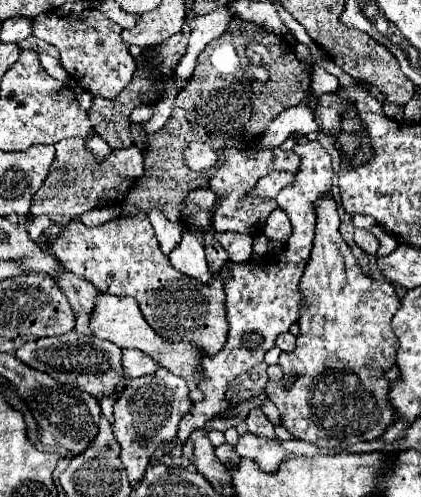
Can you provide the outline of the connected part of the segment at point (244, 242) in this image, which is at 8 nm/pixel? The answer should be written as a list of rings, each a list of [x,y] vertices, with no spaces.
[[[236,232],[215,233],[214,236],[225,248],[230,261],[241,263],[251,259],[253,236],[239,235]]]

